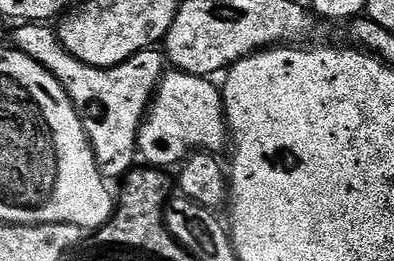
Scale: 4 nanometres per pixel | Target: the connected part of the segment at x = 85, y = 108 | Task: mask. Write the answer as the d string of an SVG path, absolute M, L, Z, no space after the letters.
M28 22L19 25L16 32L17 51L46 68L62 84L81 118L82 128L90 138L94 160L103 177L121 178L135 167L138 147L138 129L148 115L148 109L164 75L164 56L161 51L140 52L110 68L86 65L68 53L57 33L46 24Z

